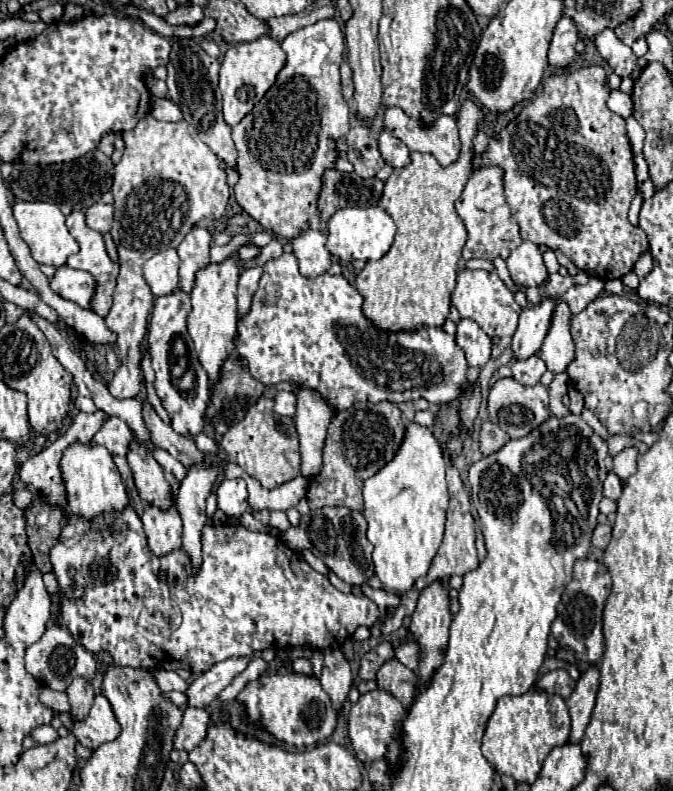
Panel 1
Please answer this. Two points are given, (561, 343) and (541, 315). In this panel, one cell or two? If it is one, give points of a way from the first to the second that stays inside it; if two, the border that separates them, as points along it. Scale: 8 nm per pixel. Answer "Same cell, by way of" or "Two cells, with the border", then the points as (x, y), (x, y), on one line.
Two cells, with the border (540, 351), (541, 345), (545, 340), (546, 332), (549, 331), (554, 308), (557, 306), (556, 298)

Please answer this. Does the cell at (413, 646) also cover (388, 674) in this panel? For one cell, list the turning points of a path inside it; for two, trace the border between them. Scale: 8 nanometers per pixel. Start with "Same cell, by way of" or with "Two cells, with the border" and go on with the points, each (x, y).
Two cells, with the border (394, 658), (397, 658), (401, 663), (403, 663), (403, 665), (405, 665), (405, 667), (408, 667), (409, 669), (412, 669), (413, 671), (417, 672)

